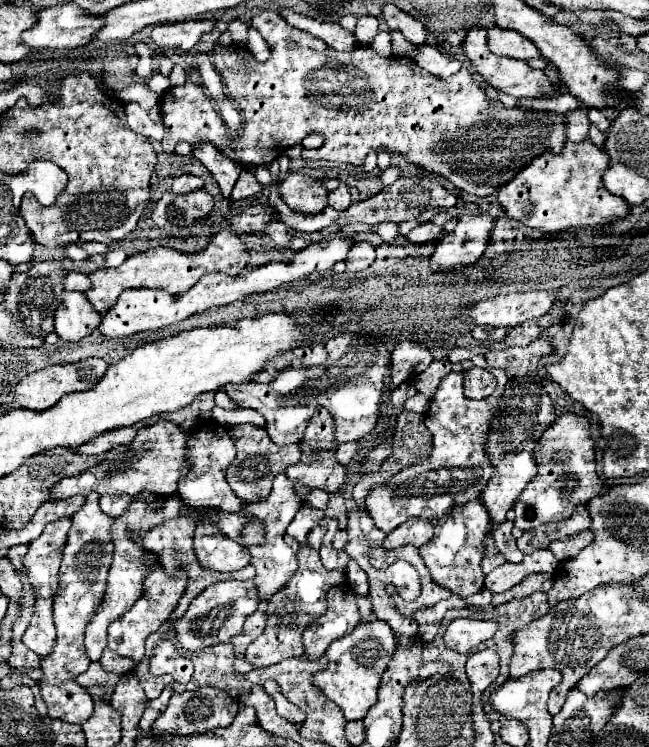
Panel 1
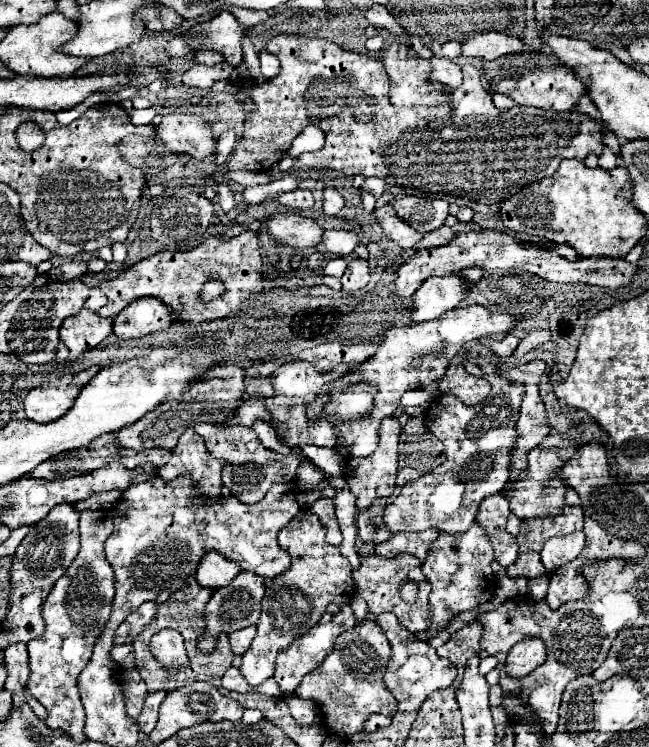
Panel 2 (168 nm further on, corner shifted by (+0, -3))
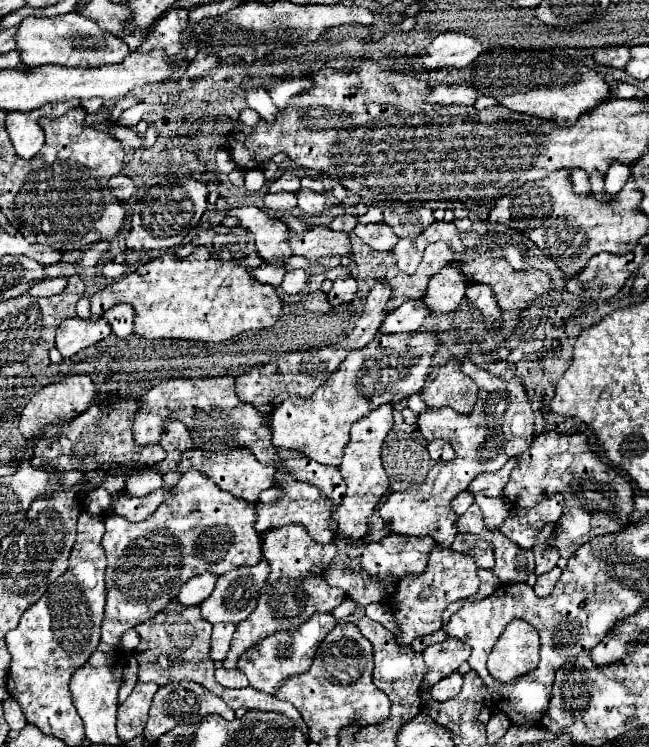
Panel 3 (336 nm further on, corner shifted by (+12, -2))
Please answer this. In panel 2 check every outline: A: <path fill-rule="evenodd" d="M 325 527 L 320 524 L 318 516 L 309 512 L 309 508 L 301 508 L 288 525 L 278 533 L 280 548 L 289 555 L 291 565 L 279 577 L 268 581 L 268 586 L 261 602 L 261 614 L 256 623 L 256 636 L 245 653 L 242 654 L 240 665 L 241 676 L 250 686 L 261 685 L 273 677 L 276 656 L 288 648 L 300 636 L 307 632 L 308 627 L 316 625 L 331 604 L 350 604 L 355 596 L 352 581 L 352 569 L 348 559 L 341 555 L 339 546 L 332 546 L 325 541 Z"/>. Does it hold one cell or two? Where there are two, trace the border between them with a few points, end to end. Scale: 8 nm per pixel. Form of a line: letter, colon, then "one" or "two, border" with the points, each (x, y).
A: one

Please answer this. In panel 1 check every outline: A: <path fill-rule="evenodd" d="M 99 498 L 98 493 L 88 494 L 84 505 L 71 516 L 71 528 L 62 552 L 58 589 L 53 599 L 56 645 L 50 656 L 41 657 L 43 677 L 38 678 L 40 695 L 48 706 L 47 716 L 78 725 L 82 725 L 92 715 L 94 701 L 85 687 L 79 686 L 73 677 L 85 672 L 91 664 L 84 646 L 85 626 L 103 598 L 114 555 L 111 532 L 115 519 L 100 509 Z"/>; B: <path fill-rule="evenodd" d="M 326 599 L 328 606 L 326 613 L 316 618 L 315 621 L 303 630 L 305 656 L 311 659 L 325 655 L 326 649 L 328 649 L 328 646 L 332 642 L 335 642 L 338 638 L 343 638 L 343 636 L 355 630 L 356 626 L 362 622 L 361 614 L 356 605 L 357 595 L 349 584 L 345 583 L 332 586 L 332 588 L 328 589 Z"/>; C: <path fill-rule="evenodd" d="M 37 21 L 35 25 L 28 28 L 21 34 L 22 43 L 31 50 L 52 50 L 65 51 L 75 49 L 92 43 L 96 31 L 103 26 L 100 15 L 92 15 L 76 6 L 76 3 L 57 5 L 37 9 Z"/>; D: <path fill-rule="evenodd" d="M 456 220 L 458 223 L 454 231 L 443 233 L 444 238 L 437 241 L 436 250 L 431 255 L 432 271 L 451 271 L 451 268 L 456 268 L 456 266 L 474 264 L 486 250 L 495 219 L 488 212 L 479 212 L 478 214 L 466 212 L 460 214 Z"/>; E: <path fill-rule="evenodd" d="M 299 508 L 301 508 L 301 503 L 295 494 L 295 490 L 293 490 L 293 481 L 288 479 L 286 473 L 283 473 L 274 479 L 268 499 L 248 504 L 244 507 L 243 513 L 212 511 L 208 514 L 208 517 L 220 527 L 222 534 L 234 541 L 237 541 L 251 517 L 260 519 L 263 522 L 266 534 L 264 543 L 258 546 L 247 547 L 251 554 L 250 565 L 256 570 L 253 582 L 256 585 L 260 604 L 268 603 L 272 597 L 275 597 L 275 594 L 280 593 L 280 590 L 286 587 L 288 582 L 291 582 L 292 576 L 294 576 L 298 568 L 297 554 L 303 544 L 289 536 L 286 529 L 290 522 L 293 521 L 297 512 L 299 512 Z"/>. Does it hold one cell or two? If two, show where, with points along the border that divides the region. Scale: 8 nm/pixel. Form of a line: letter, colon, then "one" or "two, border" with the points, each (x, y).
A: one
B: one
C: one
D: one
E: one

